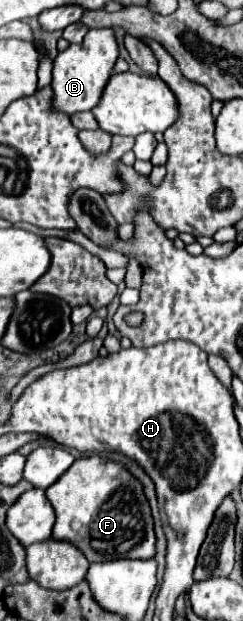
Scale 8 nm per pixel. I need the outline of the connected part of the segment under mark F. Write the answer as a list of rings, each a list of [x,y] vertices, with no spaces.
[[[98,455],[76,459],[76,463],[46,489],[46,497],[56,513],[52,537],[78,547],[90,563],[154,557],[156,537],[150,507],[142,485],[124,465]]]

